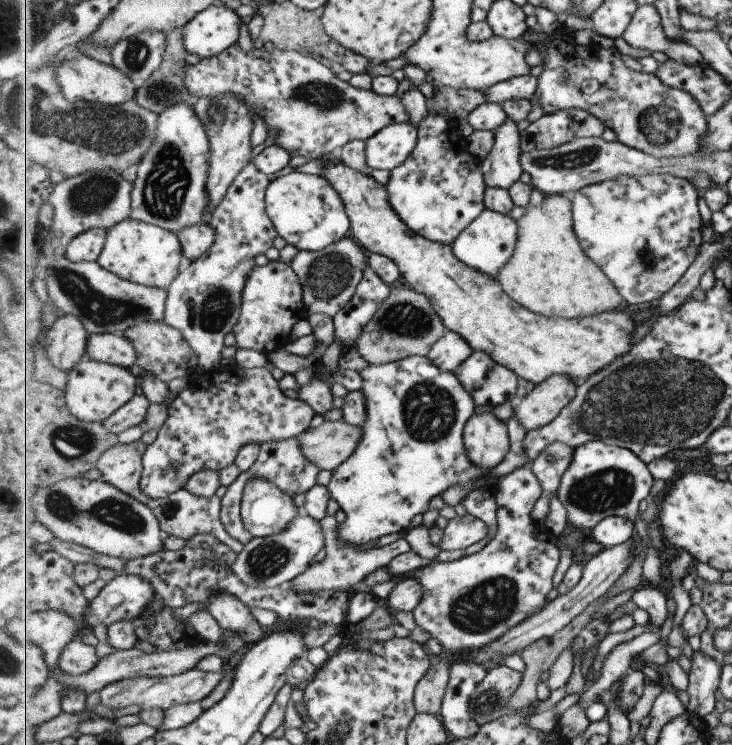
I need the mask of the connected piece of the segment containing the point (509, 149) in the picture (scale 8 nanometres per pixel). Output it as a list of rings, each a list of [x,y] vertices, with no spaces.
[[[507,119],[494,131],[494,135],[493,150],[481,160],[479,168],[485,176],[487,186],[509,190],[524,172],[520,161],[521,130],[515,120]]]

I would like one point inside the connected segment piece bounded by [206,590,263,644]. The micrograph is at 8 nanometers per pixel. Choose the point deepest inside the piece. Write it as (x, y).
(232, 613)

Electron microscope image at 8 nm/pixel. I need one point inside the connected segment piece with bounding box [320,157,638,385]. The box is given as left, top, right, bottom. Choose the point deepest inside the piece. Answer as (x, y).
(470, 302)

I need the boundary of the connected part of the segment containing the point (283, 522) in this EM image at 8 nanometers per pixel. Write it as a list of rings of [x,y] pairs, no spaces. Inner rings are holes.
[[[253,477],[242,496],[242,519],[255,537],[278,535],[300,515],[294,497],[273,481]]]

